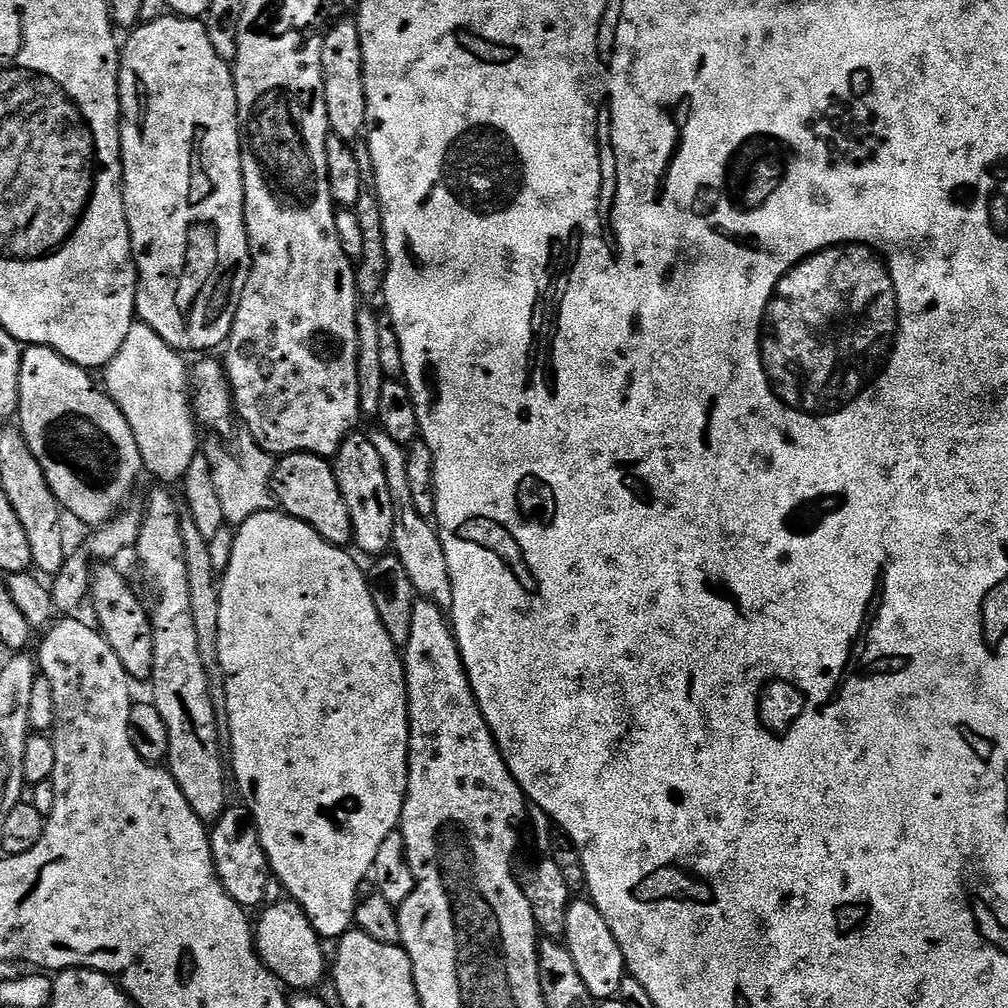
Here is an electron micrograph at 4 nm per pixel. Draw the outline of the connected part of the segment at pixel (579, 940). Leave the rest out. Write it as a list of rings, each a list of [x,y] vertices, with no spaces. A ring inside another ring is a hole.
[[[576,898],[568,905],[568,913],[564,916],[562,940],[568,952],[574,958],[574,966],[578,966],[578,975],[586,982],[586,990],[598,1002],[619,997],[620,987],[626,975],[624,955],[610,934],[610,926],[606,926],[606,918],[597,910],[588,898]]]

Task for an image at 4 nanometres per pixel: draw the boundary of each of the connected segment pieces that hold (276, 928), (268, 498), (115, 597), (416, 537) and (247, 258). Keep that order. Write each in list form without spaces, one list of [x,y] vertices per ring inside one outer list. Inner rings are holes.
[[[285,901],[270,908],[265,907],[261,911],[263,914],[260,920],[257,919],[254,928],[257,952],[263,963],[283,985],[292,986],[300,992],[312,990],[323,981],[326,974],[324,954],[319,946],[322,942],[304,909],[296,901]]]
[[[241,435],[236,447],[230,450],[219,437],[211,437],[202,453],[208,460],[212,483],[219,499],[225,523],[239,526],[254,513],[271,511],[275,507],[275,497],[271,494],[271,482],[275,468],[275,457],[262,450],[250,435]]]
[[[100,562],[90,572],[90,608],[96,611],[95,623],[106,638],[110,650],[118,654],[122,670],[126,670],[129,681],[151,681],[154,670],[154,634],[152,618],[145,601],[139,600],[128,580],[116,569],[112,562]],[[100,623],[100,624],[99,624]]]
[[[379,430],[369,431],[368,440],[374,442],[374,450],[378,450],[378,458],[382,458],[382,470],[386,470],[386,487],[390,490],[390,502],[394,502],[394,534],[391,551],[406,566],[406,574],[410,574],[410,582],[414,586],[417,597],[428,600],[443,610],[451,609],[454,590],[450,582],[450,566],[446,566],[446,554],[442,550],[440,533],[418,510],[414,510],[414,502],[410,499],[410,485],[406,478],[406,462],[408,454],[405,445],[399,444],[390,434]]]
[[[166,14],[161,20],[155,20],[149,24],[140,24],[131,33],[128,41],[123,41],[120,53],[120,157],[124,163],[124,209],[128,219],[128,229],[132,239],[132,259],[136,261],[136,315],[145,324],[149,324],[154,331],[163,338],[170,347],[175,348],[181,354],[188,352],[200,352],[196,354],[208,354],[211,348],[216,348],[227,341],[230,330],[234,326],[234,318],[238,310],[238,302],[242,298],[242,290],[248,281],[248,275],[252,269],[252,251],[248,245],[248,231],[244,221],[244,175],[242,174],[242,154],[240,153],[240,119],[238,118],[238,98],[236,97],[236,78],[229,61],[223,60],[214,50],[214,42],[210,42],[207,23],[200,18],[185,18],[175,14]]]

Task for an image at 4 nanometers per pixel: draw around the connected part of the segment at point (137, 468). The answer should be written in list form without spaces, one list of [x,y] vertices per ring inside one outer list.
[[[25,347],[20,357],[20,377],[18,378],[18,390],[20,391],[18,427],[22,435],[26,438],[26,442],[34,454],[34,458],[38,458],[38,466],[42,466],[42,470],[46,474],[46,482],[50,486],[52,493],[55,494],[61,509],[67,515],[69,512],[70,515],[77,516],[84,524],[99,526],[108,523],[109,520],[113,520],[127,505],[124,503],[131,498],[132,487],[135,486],[136,479],[142,476],[144,472],[144,463],[142,462],[142,454],[138,450],[138,442],[134,442],[134,430],[130,430],[130,422],[126,422],[122,410],[118,410],[118,406],[108,397],[107,391],[101,390],[98,384],[98,389],[96,389],[95,382],[88,376],[91,375],[85,369],[70,363],[66,358],[62,358],[52,348]]]

